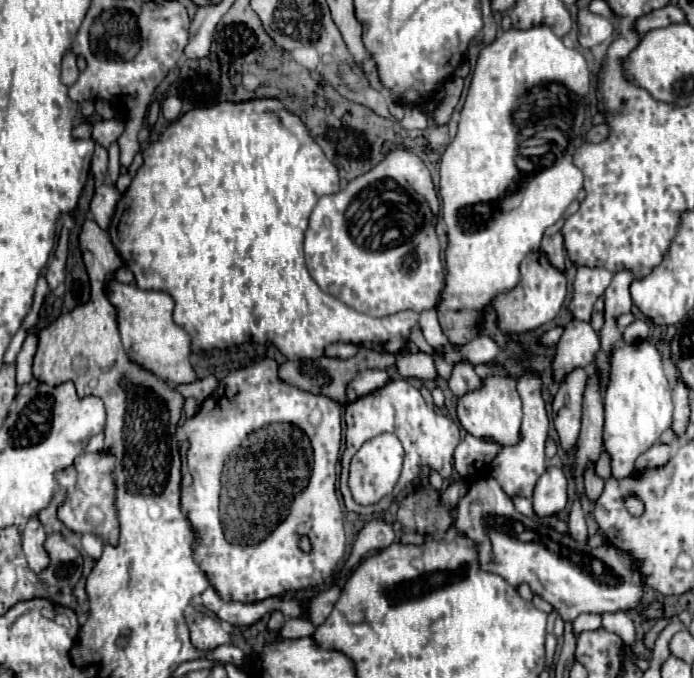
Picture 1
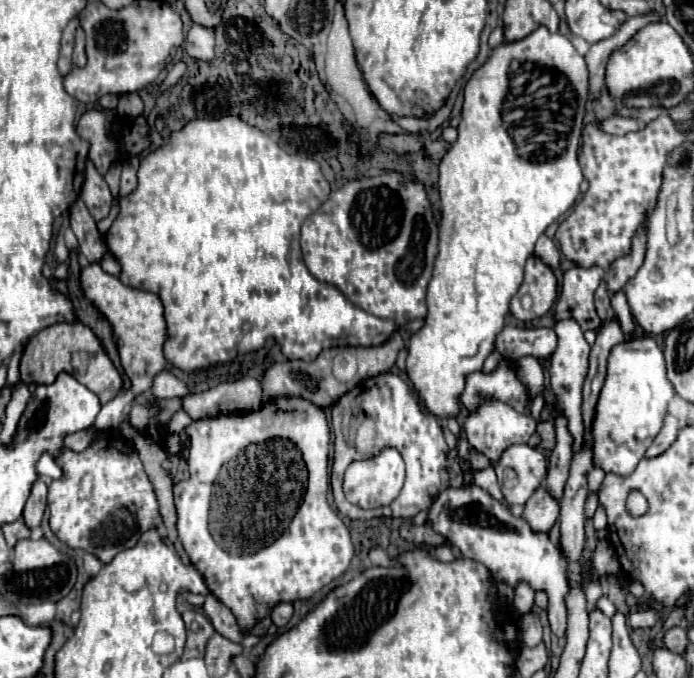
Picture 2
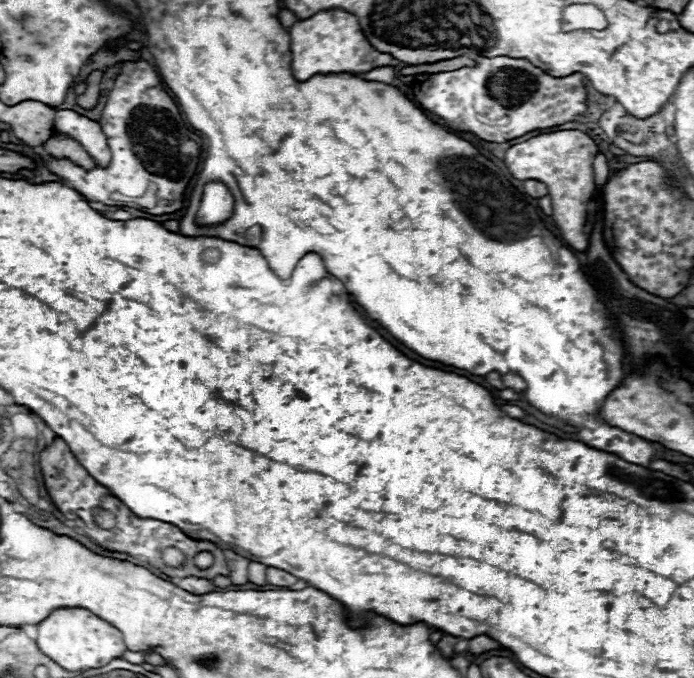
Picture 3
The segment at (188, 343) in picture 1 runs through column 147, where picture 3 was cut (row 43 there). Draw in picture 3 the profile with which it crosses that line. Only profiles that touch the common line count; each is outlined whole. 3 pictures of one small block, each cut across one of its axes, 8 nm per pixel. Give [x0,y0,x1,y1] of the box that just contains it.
[290,10,394,82]

